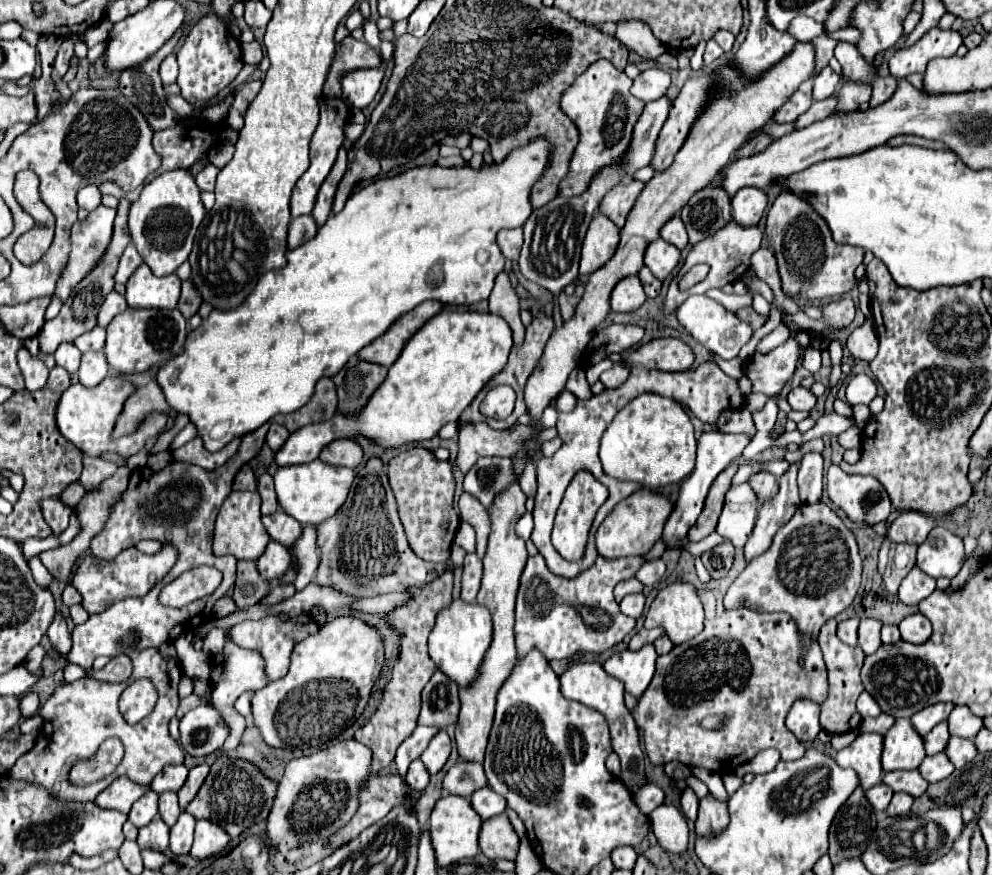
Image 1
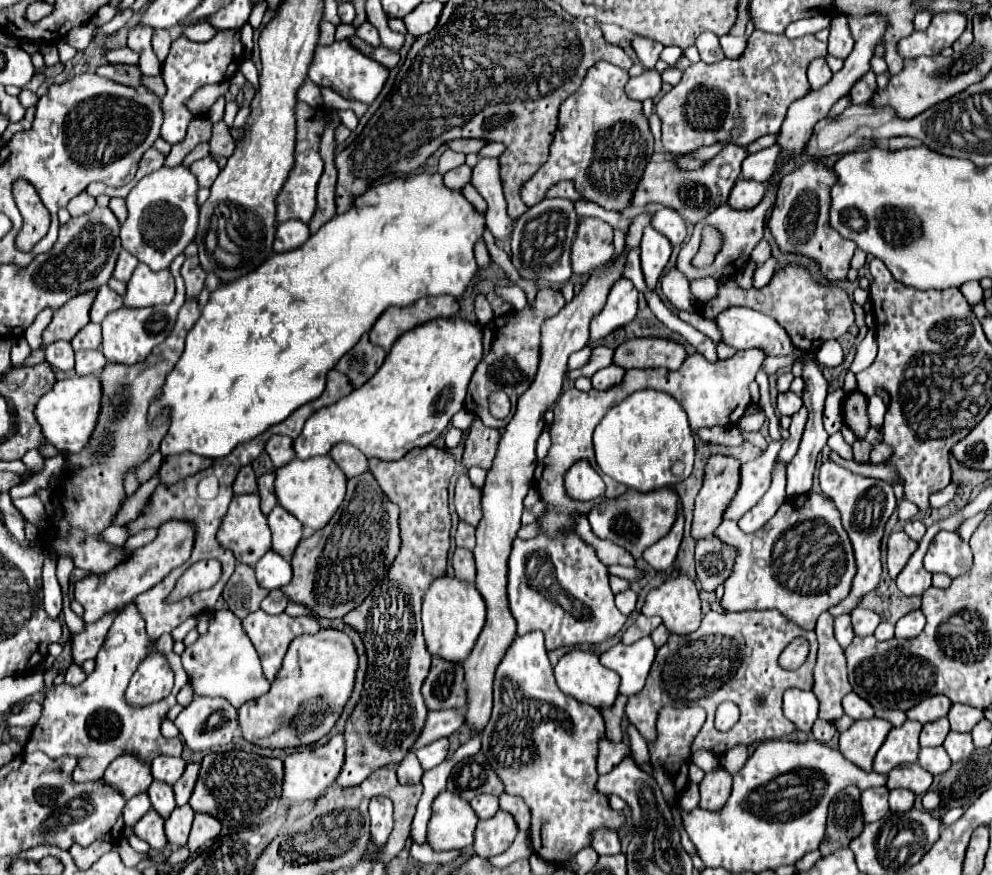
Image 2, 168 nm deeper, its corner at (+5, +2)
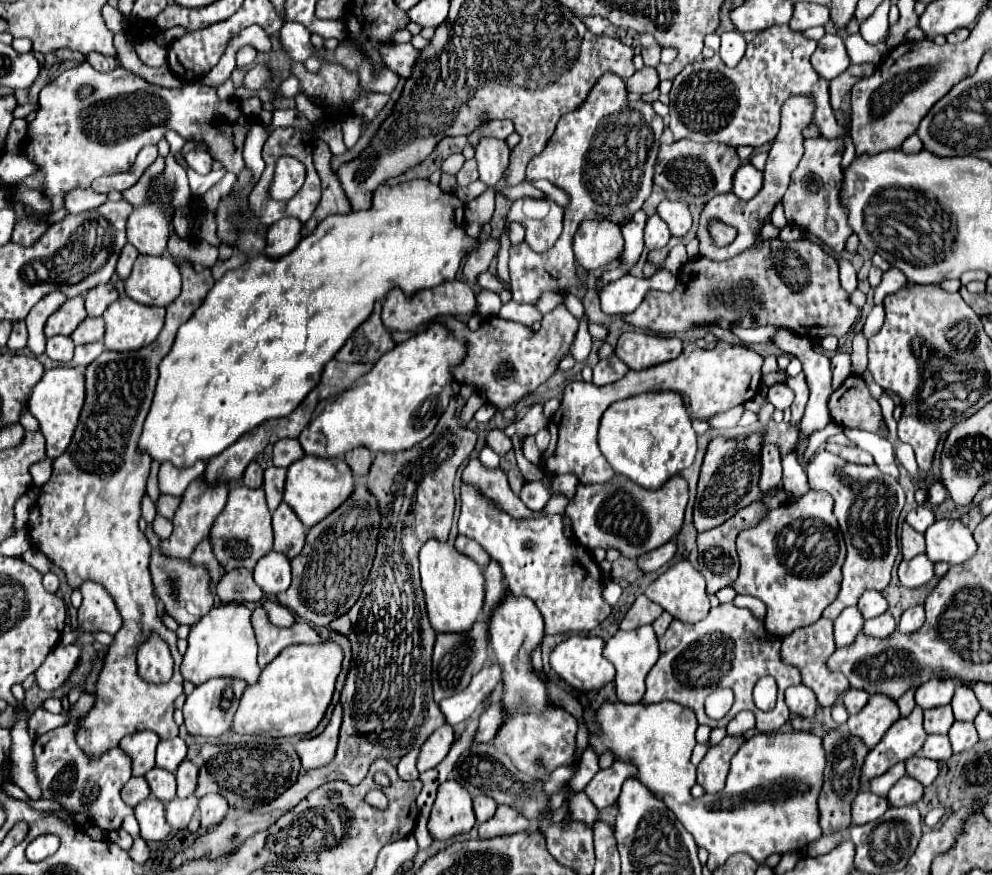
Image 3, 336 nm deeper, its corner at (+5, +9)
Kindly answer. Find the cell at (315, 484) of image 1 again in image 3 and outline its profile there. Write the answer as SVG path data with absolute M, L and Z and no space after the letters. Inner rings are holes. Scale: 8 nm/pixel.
M305 455L299 461L291 463L287 469L283 501L297 513L297 517L309 529L321 519L325 519L331 511L335 511L351 495L351 491L353 491L353 475L343 459Z

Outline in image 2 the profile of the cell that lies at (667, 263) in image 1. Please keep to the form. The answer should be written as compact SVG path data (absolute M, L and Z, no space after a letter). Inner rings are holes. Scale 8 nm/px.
M647 226L643 230L643 240L641 240L641 268L649 290L655 290L657 280L661 278L669 262L669 256L671 256L671 242L653 226Z

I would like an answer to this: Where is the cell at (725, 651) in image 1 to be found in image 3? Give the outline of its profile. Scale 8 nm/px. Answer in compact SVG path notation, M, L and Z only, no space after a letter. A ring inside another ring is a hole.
M723 603L717 607L711 607L709 615L701 619L699 623L687 625L681 621L673 621L663 637L659 637L659 661L647 675L647 691L641 705L651 705L659 701L675 701L685 707L691 707L699 719L699 725L709 727L727 727L727 723L743 709L749 709L755 713L757 725L755 729L759 733L775 733L779 731L791 717L783 693L789 685L801 683L801 673L795 665L789 665L781 659L781 637L773 635L765 629L765 621L755 617L749 609L739 609L733 603ZM763 675L771 675L777 681L779 693L777 693L777 705L773 711L759 711L751 699L753 685ZM715 687L727 687L735 693L735 703L731 711L719 719L713 721L705 715L705 699Z

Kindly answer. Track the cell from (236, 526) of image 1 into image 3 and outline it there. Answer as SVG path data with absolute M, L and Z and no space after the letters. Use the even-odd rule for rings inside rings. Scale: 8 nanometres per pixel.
M243 485L231 487L227 505L213 523L211 541L213 541L213 551L225 571L233 571L237 567L253 569L259 557L263 557L267 551L273 549L271 513L267 509L263 489L249 489Z

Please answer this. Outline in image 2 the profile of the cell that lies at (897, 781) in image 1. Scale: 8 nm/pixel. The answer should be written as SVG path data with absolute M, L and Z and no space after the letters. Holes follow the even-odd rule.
M919 764L911 766L897 766L895 770L889 772L889 782L887 788L907 788L913 790L915 794L925 794L929 786L933 784L933 776L923 770Z

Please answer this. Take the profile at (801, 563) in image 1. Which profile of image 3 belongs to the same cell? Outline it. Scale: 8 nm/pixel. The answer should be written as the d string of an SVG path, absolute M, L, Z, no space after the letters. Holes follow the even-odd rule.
M809 489L803 497L771 509L755 527L737 535L737 553L741 567L731 587L741 595L751 595L765 603L767 631L775 631L775 635L785 637L799 627L815 623L823 609L837 597L841 587L841 567L845 563L845 541L839 531L837 517L833 515L833 497L827 491Z

